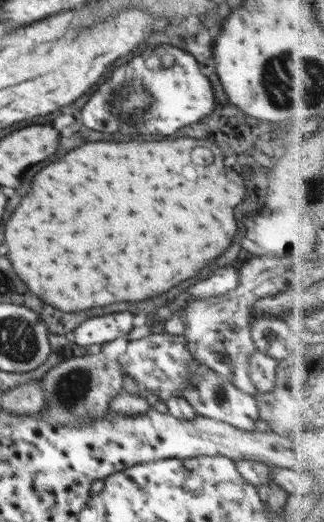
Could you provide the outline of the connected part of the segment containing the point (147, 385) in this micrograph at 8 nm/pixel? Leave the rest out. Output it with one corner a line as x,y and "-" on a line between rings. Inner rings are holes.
155,333
142,339
130,340
123,355
118,357
132,388
146,394
153,401
167,401
181,390
192,387
192,376
187,362
195,360
184,335

